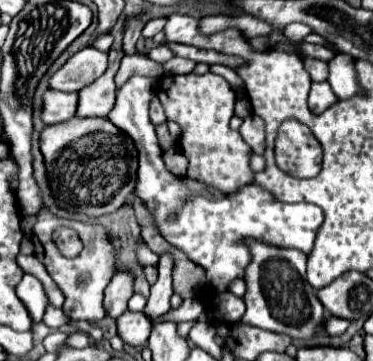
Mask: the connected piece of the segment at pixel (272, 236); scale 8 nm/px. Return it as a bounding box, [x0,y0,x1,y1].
[109,74,323,294]

